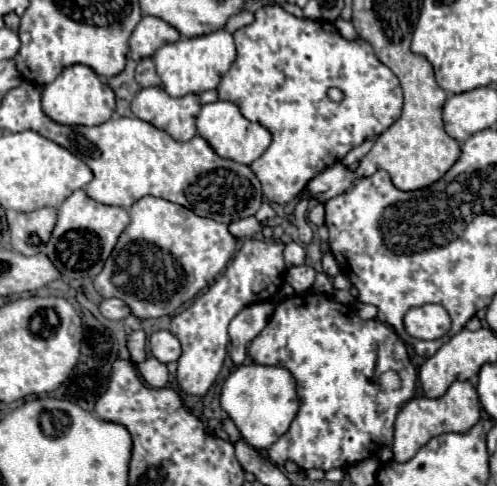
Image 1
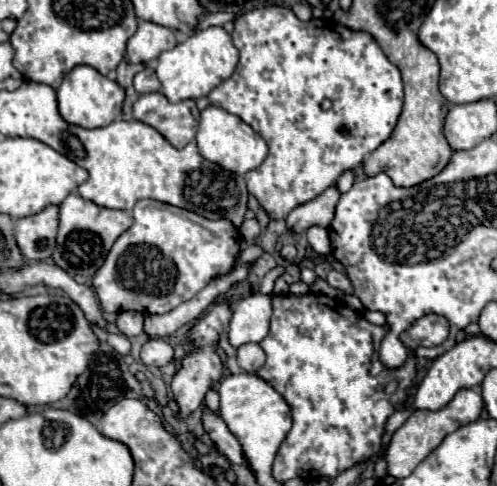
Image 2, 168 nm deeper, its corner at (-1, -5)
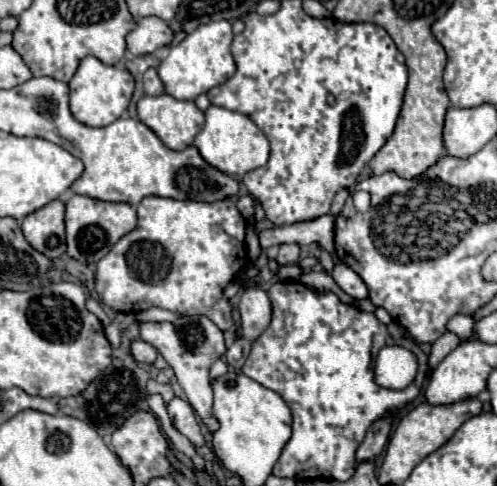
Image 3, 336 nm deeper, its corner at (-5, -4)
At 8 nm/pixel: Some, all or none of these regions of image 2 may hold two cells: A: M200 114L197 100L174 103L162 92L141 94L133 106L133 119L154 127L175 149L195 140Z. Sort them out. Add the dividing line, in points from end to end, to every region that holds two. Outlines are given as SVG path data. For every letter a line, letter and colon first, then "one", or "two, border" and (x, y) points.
A: one

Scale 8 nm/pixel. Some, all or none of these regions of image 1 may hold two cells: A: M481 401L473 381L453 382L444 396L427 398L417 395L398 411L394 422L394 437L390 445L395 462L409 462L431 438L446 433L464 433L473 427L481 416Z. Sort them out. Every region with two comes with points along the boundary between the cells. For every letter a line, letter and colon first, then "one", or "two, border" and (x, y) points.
A: one

